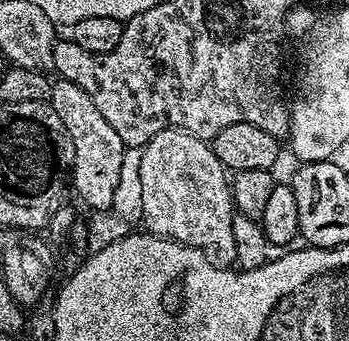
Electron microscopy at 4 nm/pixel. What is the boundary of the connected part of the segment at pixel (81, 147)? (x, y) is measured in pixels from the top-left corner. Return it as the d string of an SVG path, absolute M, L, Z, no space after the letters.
M54 81L48 101L55 112L59 112L59 120L63 120L63 128L67 128L67 136L71 136L75 144L72 189L77 189L78 196L89 205L90 211L110 209L115 200L115 188L119 185L119 172L123 169L123 156L127 149L123 140L119 140L119 132L107 124L103 112L95 108L91 96L87 96L79 84Z

